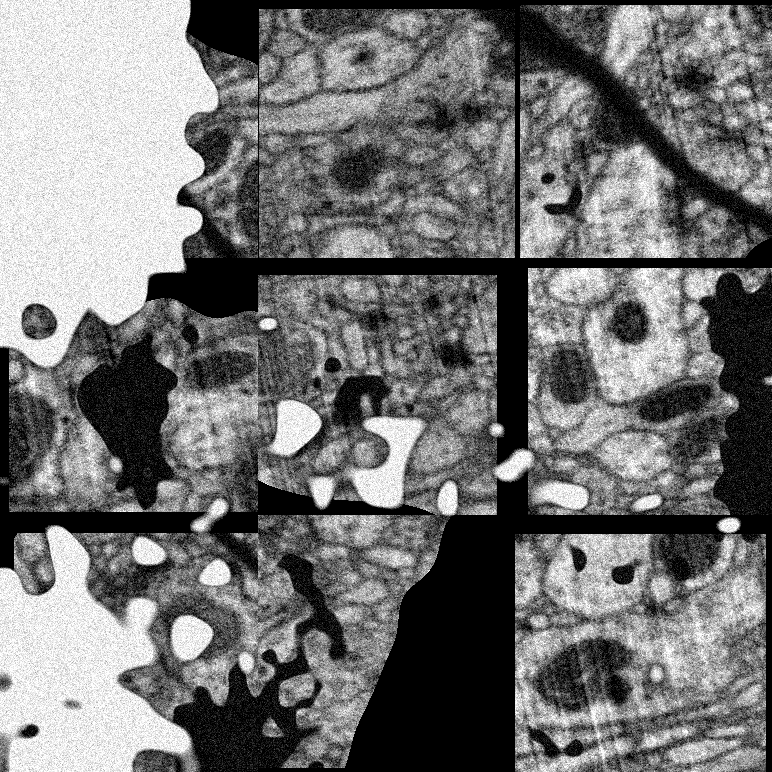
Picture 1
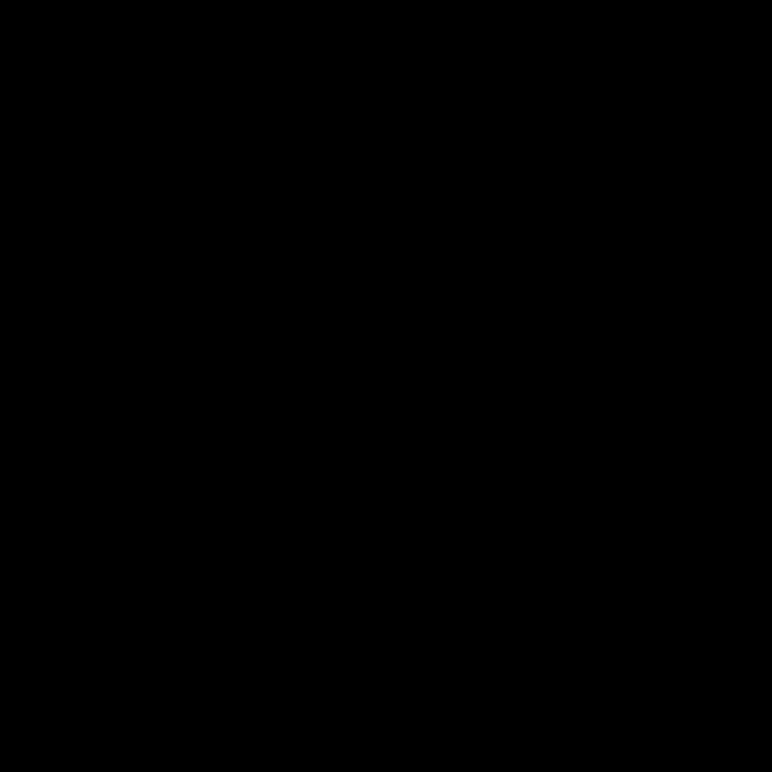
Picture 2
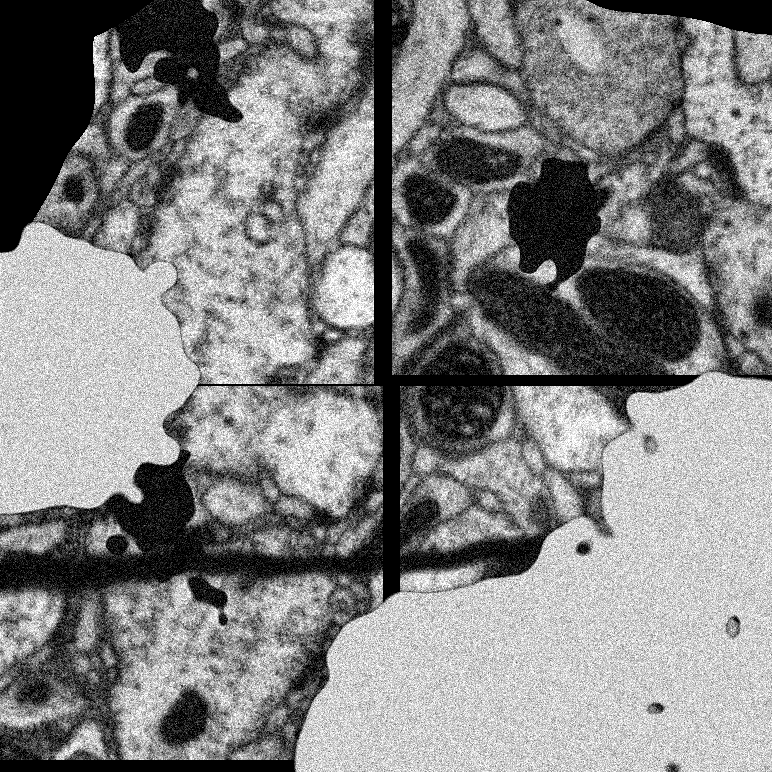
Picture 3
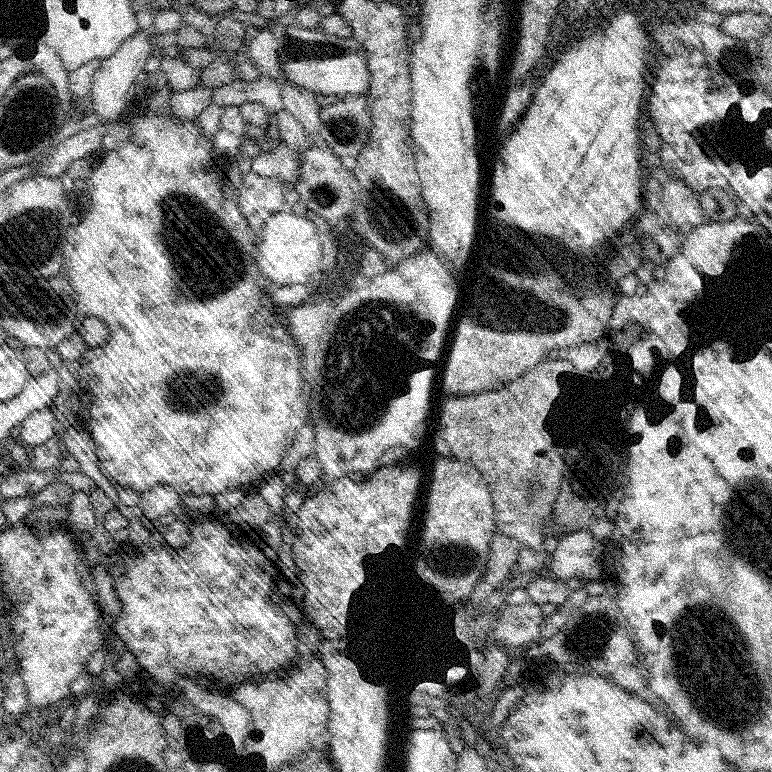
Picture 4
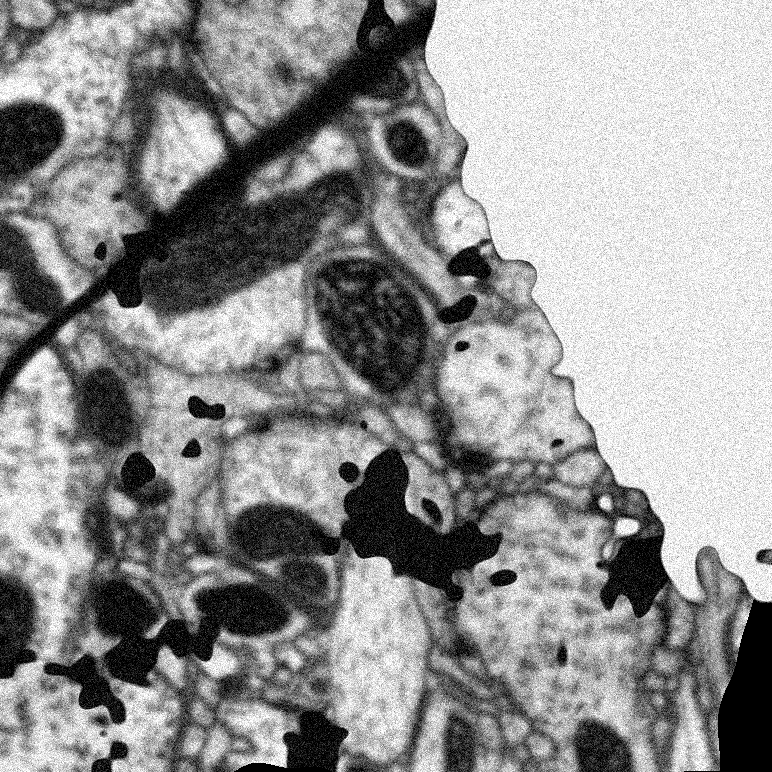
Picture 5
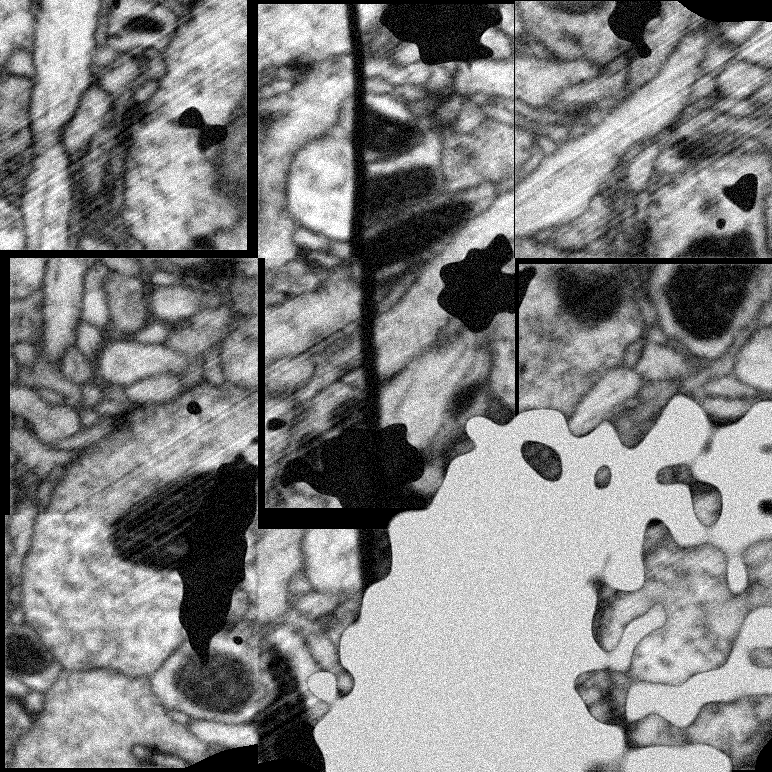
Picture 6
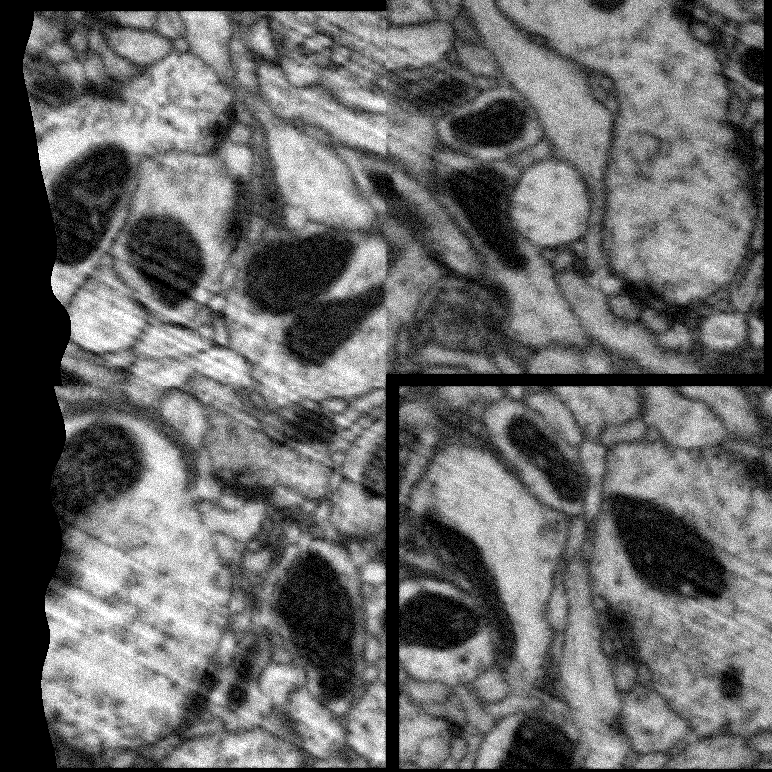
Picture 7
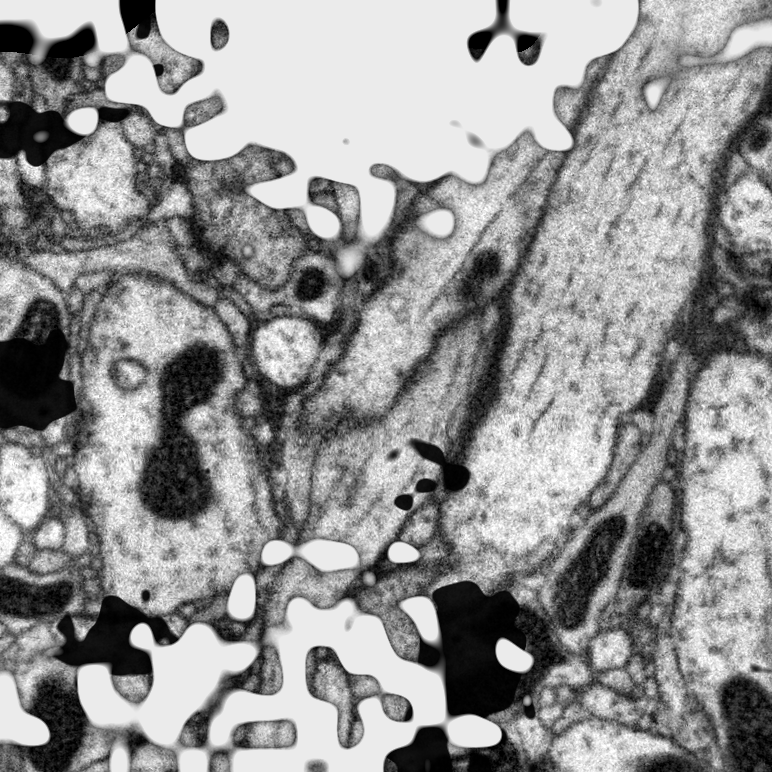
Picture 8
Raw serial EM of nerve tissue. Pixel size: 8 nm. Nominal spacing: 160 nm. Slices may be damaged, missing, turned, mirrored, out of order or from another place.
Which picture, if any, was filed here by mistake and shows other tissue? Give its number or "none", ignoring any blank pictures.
1

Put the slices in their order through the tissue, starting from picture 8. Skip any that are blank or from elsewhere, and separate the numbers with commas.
8, 4, 5, 3, 7, 6

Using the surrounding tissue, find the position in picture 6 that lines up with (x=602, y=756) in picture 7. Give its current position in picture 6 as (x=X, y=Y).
(x=227, y=729)

